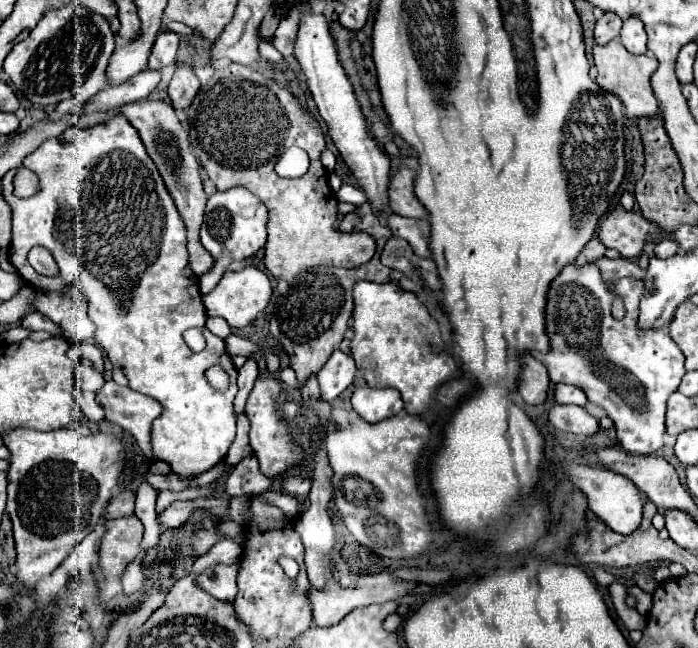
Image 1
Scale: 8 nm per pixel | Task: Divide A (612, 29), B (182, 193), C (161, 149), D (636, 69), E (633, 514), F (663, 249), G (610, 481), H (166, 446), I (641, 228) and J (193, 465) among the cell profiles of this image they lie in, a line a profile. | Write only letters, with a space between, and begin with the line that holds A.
A
B C
D
E G
F
H J
I

